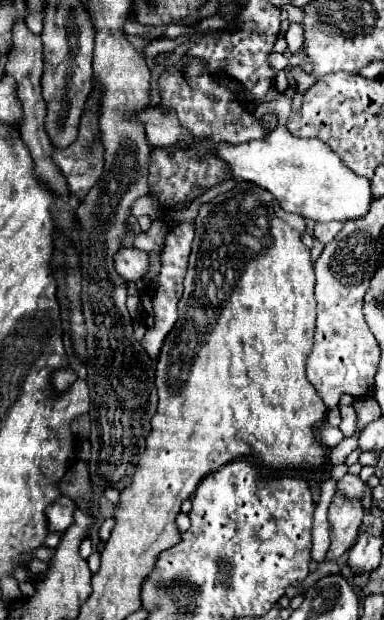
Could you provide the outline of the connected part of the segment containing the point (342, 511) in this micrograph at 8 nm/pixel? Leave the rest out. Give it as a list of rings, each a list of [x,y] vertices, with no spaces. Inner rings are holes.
[[[339,492],[333,496],[329,506],[329,530],[331,546],[325,560],[335,560],[345,554],[357,538],[359,524],[363,520],[363,508],[359,500],[347,500]]]

